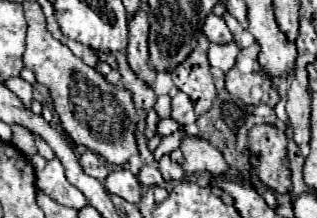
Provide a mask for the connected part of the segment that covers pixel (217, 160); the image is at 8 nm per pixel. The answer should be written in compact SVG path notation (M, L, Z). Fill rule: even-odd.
M184 134L180 150L184 152L184 172L196 174L196 172L212 172L214 176L228 174L230 166L222 158L222 154L204 138L198 138L196 134Z

